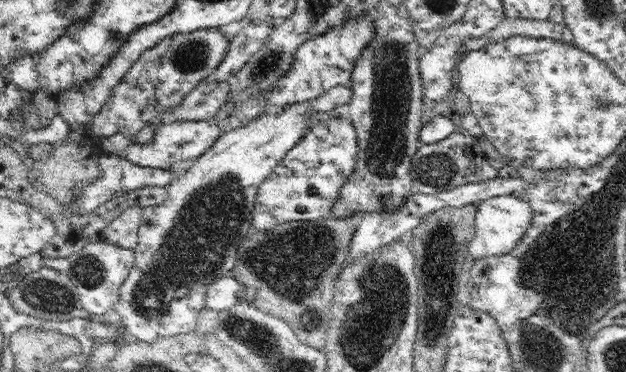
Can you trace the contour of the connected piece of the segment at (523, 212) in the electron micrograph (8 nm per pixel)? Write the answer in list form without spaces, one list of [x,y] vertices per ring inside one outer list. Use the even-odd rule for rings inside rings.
[[[522,195],[494,196],[477,203],[475,235],[467,246],[468,253],[474,260],[485,256],[508,254],[526,234],[532,217],[532,207]]]

